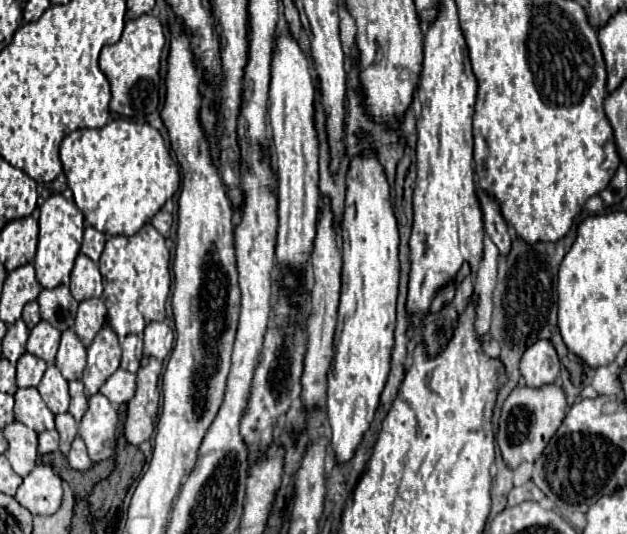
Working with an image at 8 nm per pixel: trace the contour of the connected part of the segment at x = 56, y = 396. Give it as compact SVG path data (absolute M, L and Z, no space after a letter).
M48 366L48 370L44 372L42 382L38 384L38 392L40 392L42 400L46 402L46 406L54 414L68 412L68 402L70 402L68 382L62 378L62 374L56 366Z

